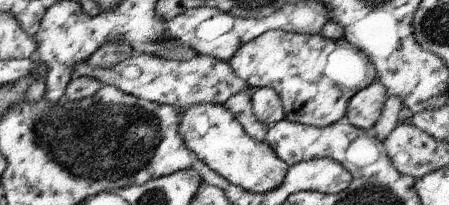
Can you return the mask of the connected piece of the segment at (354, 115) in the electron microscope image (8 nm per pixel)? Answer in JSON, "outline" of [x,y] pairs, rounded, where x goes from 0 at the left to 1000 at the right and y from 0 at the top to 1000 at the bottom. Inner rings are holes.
{"outline":[[[837,380],[829,410],[782,483],[768,576],[784,610],[824,639],[851,561],[862,478],[860,420]]]}

